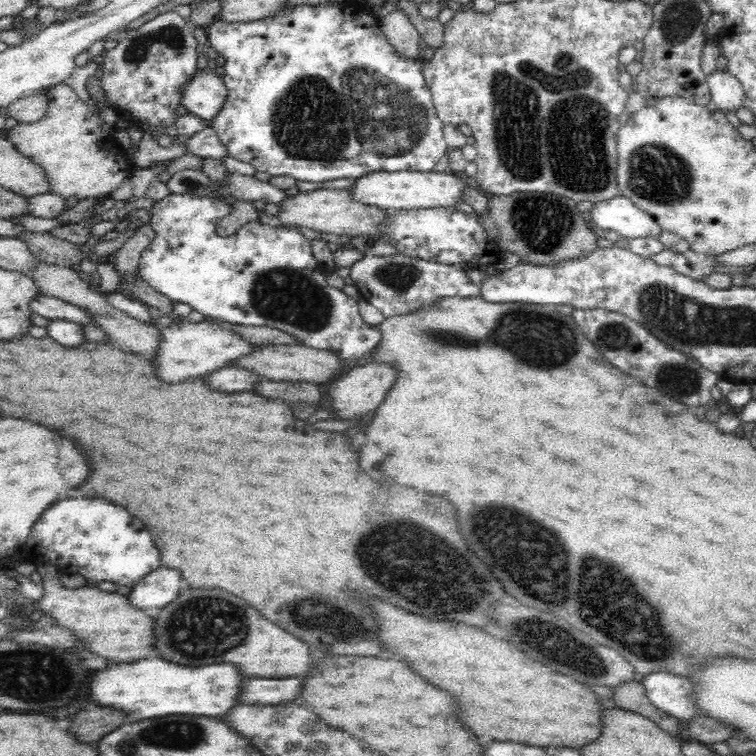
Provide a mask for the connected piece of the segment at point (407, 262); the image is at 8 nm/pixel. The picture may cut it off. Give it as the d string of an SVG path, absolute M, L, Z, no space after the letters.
M399 253L391 256L364 255L363 258L356 260L350 266L348 276L352 280L352 285L357 288L361 298L367 302L369 307L379 310L384 318L415 311L440 297L475 297L481 294L479 286L471 283L464 275L464 271L461 271L457 266L426 262Z

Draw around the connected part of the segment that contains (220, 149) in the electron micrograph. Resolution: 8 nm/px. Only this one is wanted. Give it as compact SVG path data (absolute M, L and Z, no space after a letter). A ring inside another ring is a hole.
M206 126L185 139L182 138L180 133L177 133L173 137L165 138L163 141L169 146L183 144L186 153L190 152L192 156L198 156L202 159L216 158L216 160L221 160L224 156L229 155L216 133Z

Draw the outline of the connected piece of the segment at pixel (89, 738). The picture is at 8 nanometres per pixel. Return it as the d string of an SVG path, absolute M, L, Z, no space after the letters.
M94 708L94 710L80 710L72 716L70 726L66 728L76 740L82 740L84 744L100 740L106 732L112 732L114 728L120 728L120 724L126 724L125 718L116 712L114 708Z

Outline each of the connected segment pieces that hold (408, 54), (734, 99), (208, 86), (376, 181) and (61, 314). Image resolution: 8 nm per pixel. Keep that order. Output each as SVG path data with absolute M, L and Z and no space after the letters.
M391 13L379 18L379 27L386 35L386 40L393 47L393 51L406 60L419 59L420 38L418 31L402 13Z
M717 67L706 75L707 85L712 93L712 105L717 110L727 112L736 110L742 105L743 86L736 76L730 74L726 68L718 69Z
M214 70L194 71L181 87L182 108L204 121L214 118L225 102L225 84Z
M384 170L366 173L354 179L352 186L348 186L350 197L354 197L354 201L376 206L382 210L414 210L420 211L424 208L432 209L436 206L452 206L460 194L462 186L450 178L448 174L440 174L440 172L430 171L396 171L388 172Z
M36 295L29 300L29 311L38 317L50 320L66 320L76 325L92 324L88 312L80 310L58 298Z

